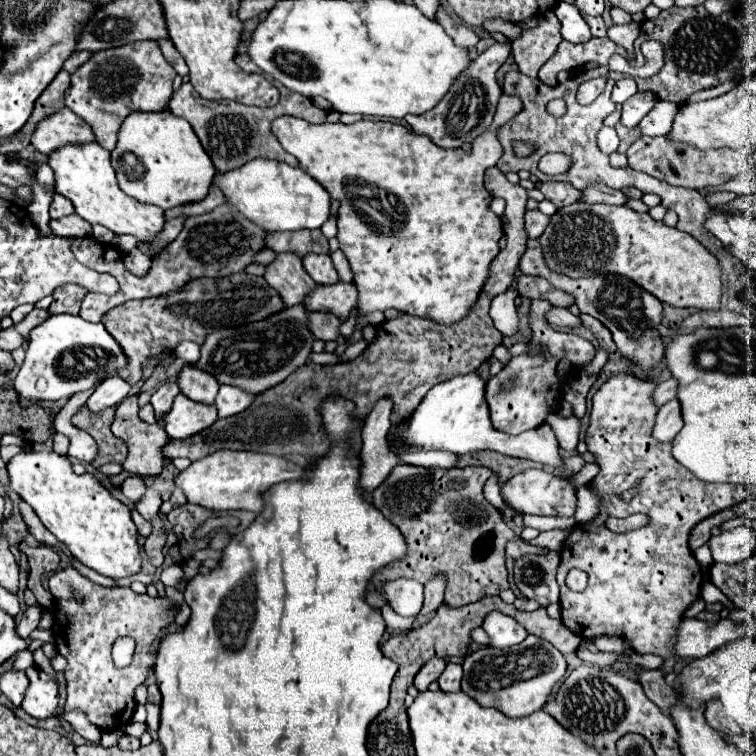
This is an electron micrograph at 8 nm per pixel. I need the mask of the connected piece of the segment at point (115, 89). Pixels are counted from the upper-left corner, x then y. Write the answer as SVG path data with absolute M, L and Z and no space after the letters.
M151 40L93 52L87 64L79 66L71 76L71 86L65 92L65 106L81 116L95 134L95 140L105 148L113 150L117 142L117 130L127 114L135 110L161 112L173 94L173 66L165 60L159 46Z

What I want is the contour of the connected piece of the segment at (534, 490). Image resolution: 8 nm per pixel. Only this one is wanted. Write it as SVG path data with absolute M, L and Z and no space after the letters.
M527 468L507 482L501 484L503 498L519 512L519 514L537 514L537 516L559 516L569 518L575 514L577 508L577 496L575 488L567 478L553 476L551 472L539 470L539 468Z

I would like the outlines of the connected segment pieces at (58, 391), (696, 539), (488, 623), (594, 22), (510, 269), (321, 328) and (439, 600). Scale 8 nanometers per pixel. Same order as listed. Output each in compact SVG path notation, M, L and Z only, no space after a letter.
M57 314L31 330L27 356L15 378L15 392L19 398L31 402L67 400L77 392L93 390L101 380L115 376L117 370L125 366L127 354L119 348L117 340L105 332L101 322L93 324L81 316Z
M727 508L727 510L721 510L721 512L717 512L717 514L707 516L705 520L701 520L701 522L691 530L691 536L689 536L691 548L697 550L699 546L707 544L707 540L711 538L711 528L717 526L717 524L723 524L725 520L729 520L729 518L733 518L733 516L735 516L735 512L733 512L731 508Z
M489 612L483 620L483 630L487 632L491 646L495 648L509 648L513 644L523 642L523 638L527 636L527 630L511 616L503 614L503 612Z
M581 13L584 20L587 20L587 24L590 26L590 30L593 37L605 37L607 36L607 26L605 26L605 22L603 22L603 18L601 16L589 16Z
M489 168L485 172L485 188L493 194L499 196L507 202L507 208L501 216L503 220L503 228L505 228L505 238L507 238L507 246L505 250L501 250L497 254L497 258L491 262L491 272L487 276L487 284L483 284L483 292L479 294L479 300L475 302L475 306L471 308L471 312L459 320L457 324L435 324L435 320L427 320L427 318L417 318L411 314L403 314L399 318L385 320L377 326L377 336L375 340L367 346L367 350L357 356L351 362L339 362L333 366L321 366L321 364L305 364L303 368L297 368L291 376L287 376L287 380L283 380L283 384L277 384L275 388L269 388L267 392L261 392L259 396L255 396L255 404L251 404L251 408L247 408L247 412L241 412L239 416L231 416L231 418L219 418L211 428L189 436L187 440L169 440L163 446L163 456L173 460L173 458L189 458L189 460L199 460L215 450L253 450L253 452L267 452L267 454L277 454L277 456L285 456L285 454L301 454L305 458L313 458L313 456L323 456L327 450L325 444L325 434L323 434L323 426L321 426L321 416L317 412L319 400L325 396L335 396L341 394L349 400L353 400L357 404L357 412L361 416L367 416L371 412L371 408L375 406L375 402L383 396L391 396L393 398L393 414L391 414L391 424L399 424L399 418L407 418L423 400L423 396L439 382L455 378L455 376L463 376L469 372L475 372L485 360L491 358L495 346L501 344L499 332L495 332L495 326L491 324L491 316L489 316L489 306L491 300L499 294L505 292L509 286L513 286L515 282L515 268L519 266L519 258L525 252L525 230L523 230L523 214L525 214L525 202L527 202L527 192L525 188L521 188L519 184L511 184L507 182L505 174L499 168Z
M311 312L309 314L309 328L315 334L315 338L319 340L337 340L339 336L339 326L343 324L343 320L339 320L339 316L335 314L327 314L327 312Z
M435 576L425 584L425 602L419 612L419 618L433 616L433 612L443 604L443 590L445 590L443 576Z

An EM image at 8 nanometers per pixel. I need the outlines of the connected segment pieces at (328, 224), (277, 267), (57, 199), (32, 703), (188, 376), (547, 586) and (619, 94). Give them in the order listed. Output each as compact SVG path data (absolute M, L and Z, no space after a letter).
M333 201L331 204L331 216L320 228L321 232L327 239L336 237L337 235L337 211L339 202Z
M293 252L277 254L277 258L265 266L263 278L279 292L285 306L301 304L303 296L315 288L315 282L301 266L301 258Z
M55 194L49 210L51 210L51 218L63 218L63 216L73 214L73 204L71 204L71 200L67 200L65 196Z
M35 664L25 670L29 678L29 688L25 692L21 708L33 716L33 718L49 718L53 716L53 710L57 708L59 694L57 694L57 684L53 678L45 672L41 672Z
M185 366L179 374L177 384L187 398L201 404L213 404L217 396L217 388L219 388L219 382L211 374L195 366Z
M549 552L545 556L523 556L515 560L515 584L521 594L529 600L549 606L559 602L559 586L555 572L559 566L559 552Z
M623 78L615 84L613 88L613 94L611 94L611 100L615 104L623 104L627 98L631 98L633 94L637 92L637 86L635 86L635 80L633 78Z

